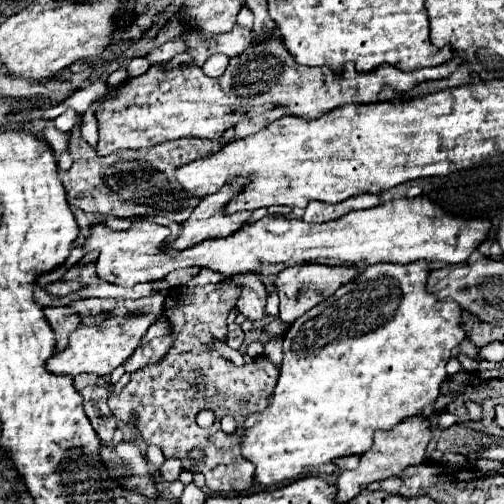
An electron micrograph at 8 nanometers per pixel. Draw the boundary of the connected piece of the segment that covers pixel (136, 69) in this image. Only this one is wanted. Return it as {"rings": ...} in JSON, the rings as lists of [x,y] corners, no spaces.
{"rings":[[[133,58],[129,64],[127,64],[127,74],[129,76],[141,76],[149,70],[149,62],[145,58]]]}

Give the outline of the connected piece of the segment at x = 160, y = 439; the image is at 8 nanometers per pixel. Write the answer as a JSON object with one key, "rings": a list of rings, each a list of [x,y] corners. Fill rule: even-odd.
{"rings":[[[201,270],[187,284],[171,288],[165,300],[165,316],[175,336],[173,346],[163,360],[139,368],[119,394],[113,392],[109,396],[109,408],[119,420],[133,422],[147,444],[159,446],[165,456],[179,458],[185,470],[201,472],[207,480],[207,488],[219,494],[241,494],[251,488],[255,466],[243,458],[239,450],[239,428],[243,428],[245,414],[267,406],[279,376],[279,368],[271,364],[267,356],[259,356],[239,368],[223,360],[211,346],[213,338],[225,338],[225,318],[229,310],[235,308],[239,290],[239,286],[229,284],[229,280],[215,270]],[[203,408],[213,408],[217,416],[215,424],[207,430],[195,422],[197,412]],[[225,414],[237,420],[237,432],[225,434],[221,430],[219,420]],[[193,448],[203,452],[199,460],[189,456]]]}

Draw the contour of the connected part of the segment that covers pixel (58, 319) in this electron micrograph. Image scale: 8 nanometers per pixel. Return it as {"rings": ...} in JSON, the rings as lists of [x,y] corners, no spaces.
{"rings":[[[43,308],[43,314],[47,316],[47,322],[57,338],[57,352],[61,352],[67,346],[67,336],[79,326],[79,316],[71,308]]]}

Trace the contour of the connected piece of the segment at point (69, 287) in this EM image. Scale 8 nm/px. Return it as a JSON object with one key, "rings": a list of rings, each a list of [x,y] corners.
{"rings":[[[57,280],[57,282],[49,282],[45,288],[47,288],[47,292],[51,292],[55,296],[75,296],[75,290],[79,290],[79,282]]]}

